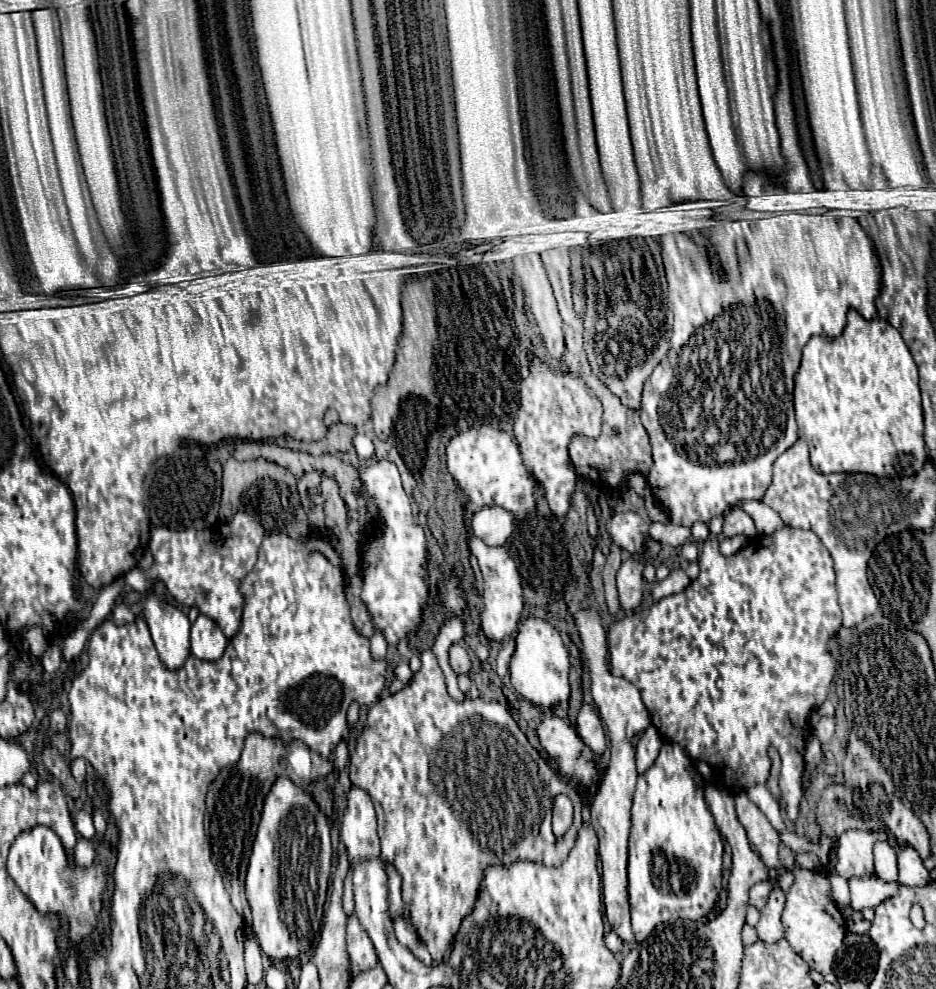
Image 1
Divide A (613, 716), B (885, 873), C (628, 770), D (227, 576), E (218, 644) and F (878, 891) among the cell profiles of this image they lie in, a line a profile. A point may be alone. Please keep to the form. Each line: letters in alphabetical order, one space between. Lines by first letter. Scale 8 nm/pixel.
A C
B
D
E
F

